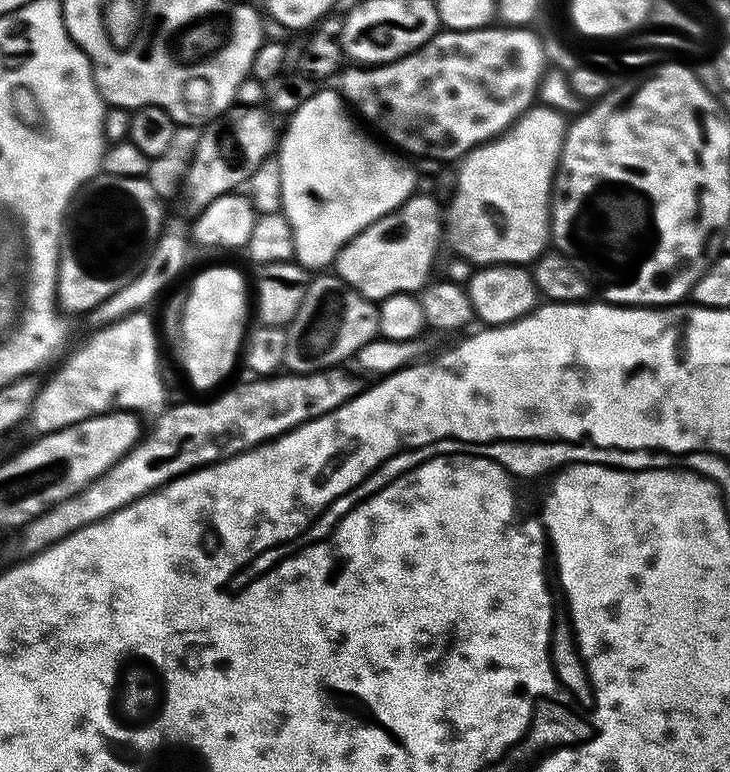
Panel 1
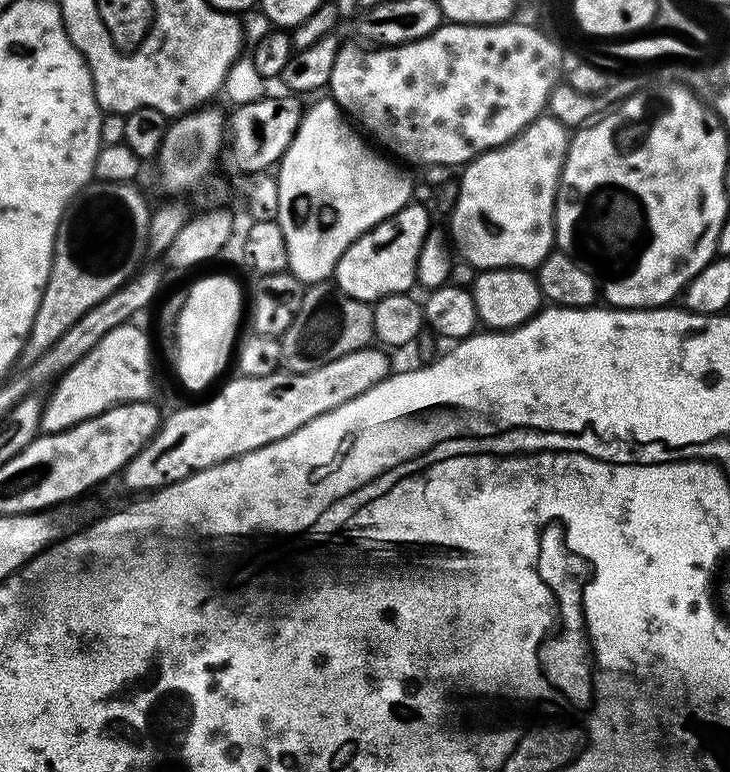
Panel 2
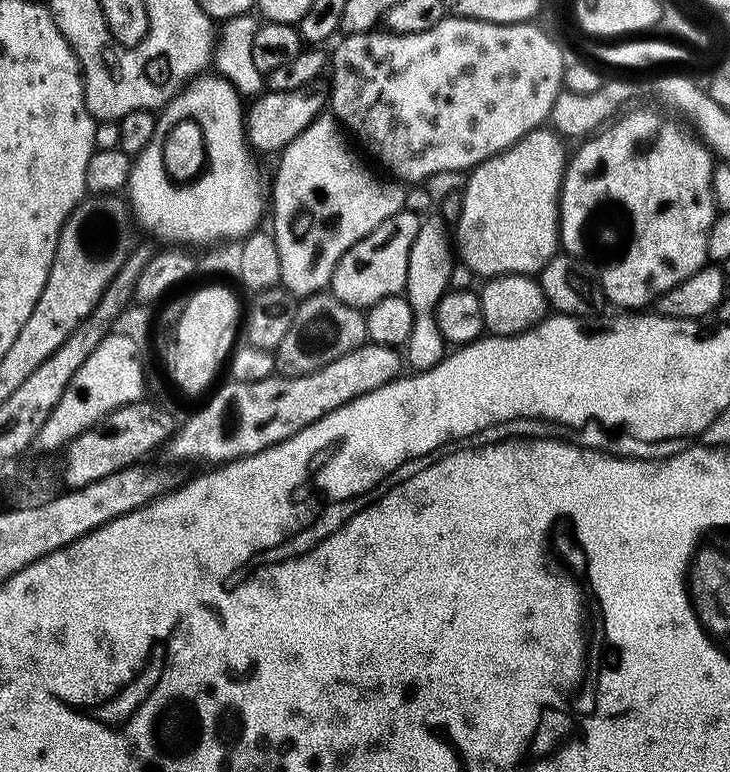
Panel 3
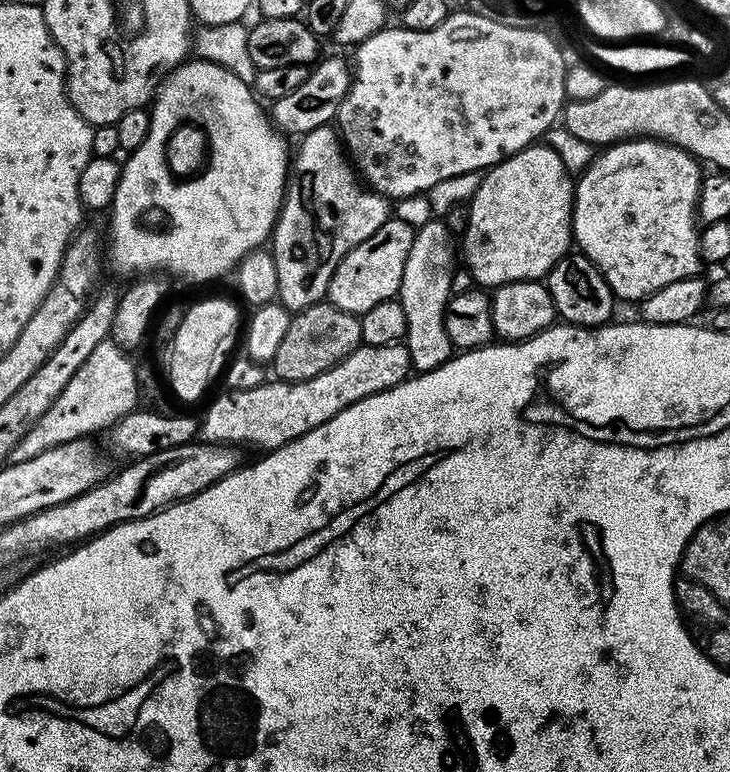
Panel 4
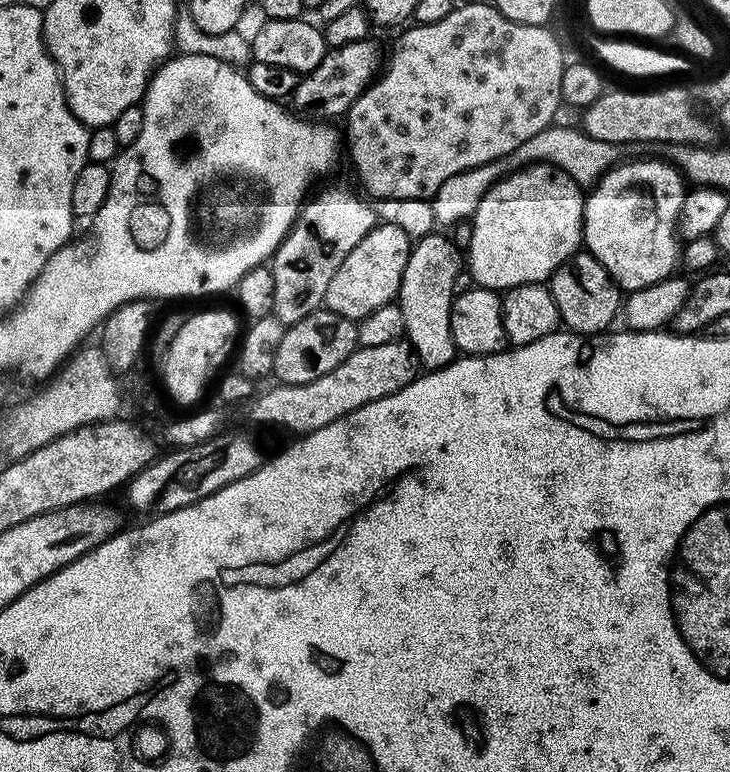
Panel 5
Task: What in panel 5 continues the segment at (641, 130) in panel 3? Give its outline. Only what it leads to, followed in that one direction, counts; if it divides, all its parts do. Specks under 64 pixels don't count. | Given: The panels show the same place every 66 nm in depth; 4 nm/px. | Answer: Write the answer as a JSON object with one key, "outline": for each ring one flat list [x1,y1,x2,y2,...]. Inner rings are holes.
{"outline":[[667,159,626,160,609,168,585,195,582,244,608,271,617,288,629,294,662,282,677,271,676,267,681,267,682,240,678,235,676,220,680,217,686,195,686,180,680,169]]}

